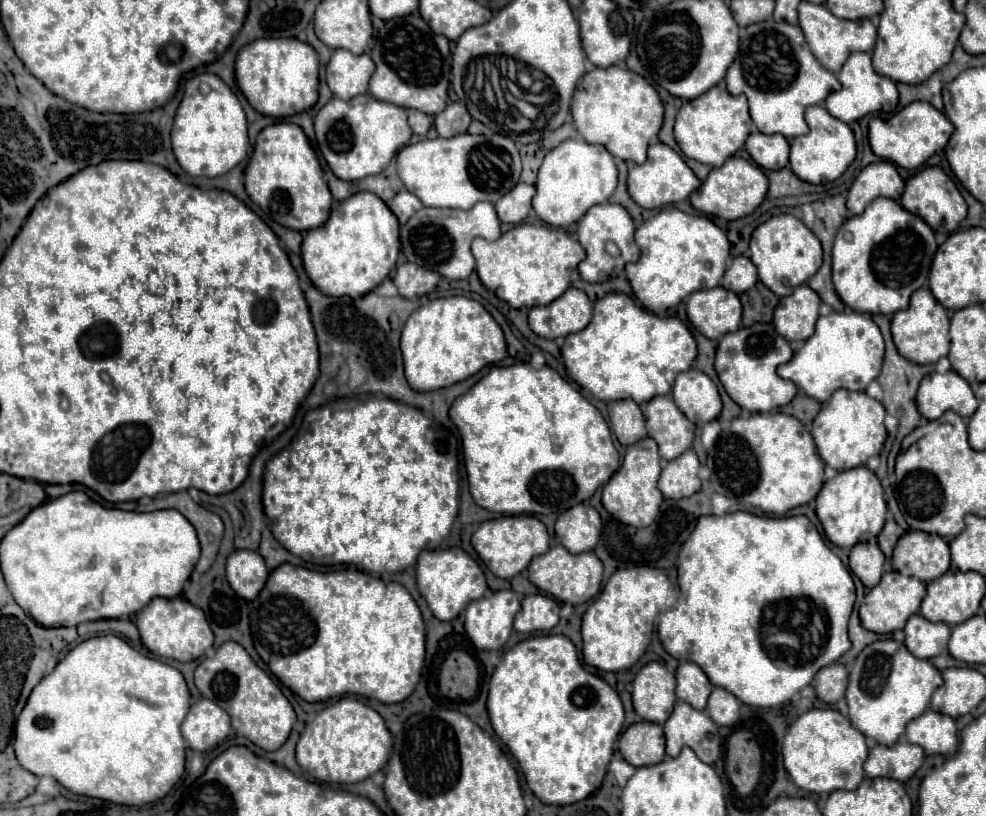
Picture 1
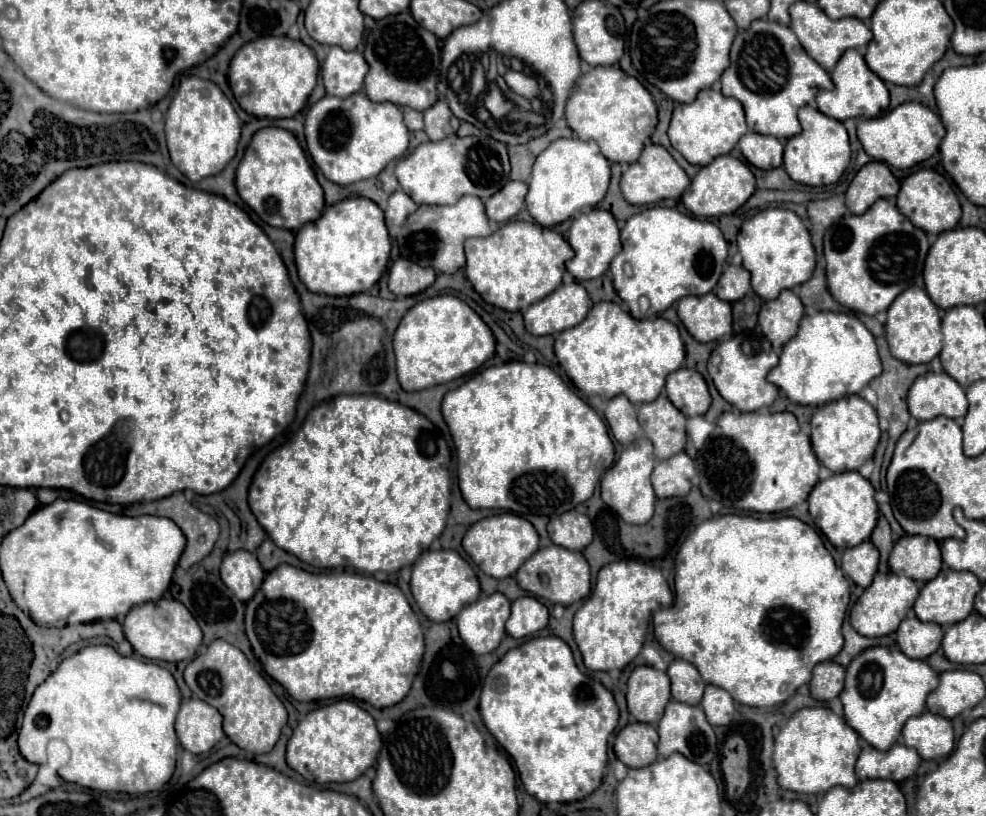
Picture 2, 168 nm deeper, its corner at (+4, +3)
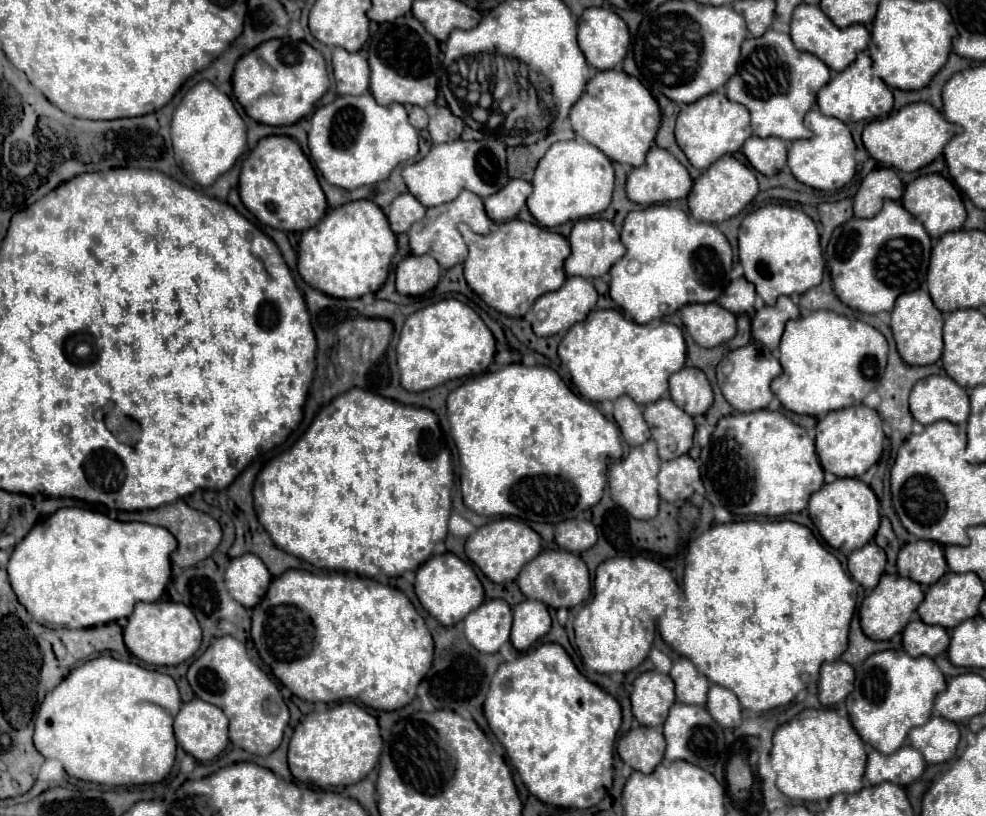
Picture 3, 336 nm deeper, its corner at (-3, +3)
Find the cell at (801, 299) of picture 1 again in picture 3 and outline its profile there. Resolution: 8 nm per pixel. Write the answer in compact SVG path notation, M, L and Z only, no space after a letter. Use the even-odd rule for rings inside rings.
M778 298L774 306L764 306L752 316L752 338L768 346L768 350L776 354L786 322L798 316L800 310L792 302L792 298Z

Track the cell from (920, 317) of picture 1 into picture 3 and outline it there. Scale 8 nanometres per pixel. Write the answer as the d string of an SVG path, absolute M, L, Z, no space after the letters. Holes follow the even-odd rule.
M914 290L910 294L900 294L900 298L896 298L896 306L892 310L892 334L894 334L894 342L898 348L898 354L902 356L902 360L910 366L926 366L926 364L934 364L940 356L942 356L942 314L940 310L936 310L932 298L928 298L928 292L924 290Z

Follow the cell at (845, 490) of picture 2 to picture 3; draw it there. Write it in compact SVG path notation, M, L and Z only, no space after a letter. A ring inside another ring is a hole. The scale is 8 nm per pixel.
M838 478L832 484L824 484L816 494L812 494L808 510L814 526L832 548L858 550L874 538L880 524L878 498L870 486L858 478Z

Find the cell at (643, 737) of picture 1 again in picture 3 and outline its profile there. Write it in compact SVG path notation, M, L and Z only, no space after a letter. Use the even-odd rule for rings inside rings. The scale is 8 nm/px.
M638 726L620 738L616 750L632 770L650 774L664 758L664 734L658 728Z

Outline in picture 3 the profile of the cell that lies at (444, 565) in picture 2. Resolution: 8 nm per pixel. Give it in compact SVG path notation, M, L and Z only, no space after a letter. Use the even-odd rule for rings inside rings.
M440 554L426 560L416 570L416 582L414 592L420 600L420 604L442 624L442 626L454 626L458 624L468 612L472 612L476 606L484 602L484 590L482 584L472 570L470 564L462 562L456 554Z

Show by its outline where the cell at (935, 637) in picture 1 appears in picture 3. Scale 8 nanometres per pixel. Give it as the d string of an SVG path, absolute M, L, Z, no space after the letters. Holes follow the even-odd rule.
M920 620L908 622L908 626L902 632L902 644L904 650L910 656L930 656L936 658L948 650L948 630L942 626L928 626Z

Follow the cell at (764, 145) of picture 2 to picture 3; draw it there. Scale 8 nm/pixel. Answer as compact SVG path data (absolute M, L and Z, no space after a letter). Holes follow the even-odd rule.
M750 136L744 142L744 156L749 166L764 176L774 176L786 166L786 144L780 138Z

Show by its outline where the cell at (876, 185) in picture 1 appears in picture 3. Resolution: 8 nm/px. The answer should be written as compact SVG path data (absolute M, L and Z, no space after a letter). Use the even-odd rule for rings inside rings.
M892 168L872 170L854 196L854 216L872 218L880 212L884 200L900 200L904 184Z

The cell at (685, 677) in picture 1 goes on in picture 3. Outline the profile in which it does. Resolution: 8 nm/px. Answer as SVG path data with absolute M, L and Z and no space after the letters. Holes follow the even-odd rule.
M676 658L670 670L670 678L676 684L676 702L682 704L706 704L710 682L688 658Z

